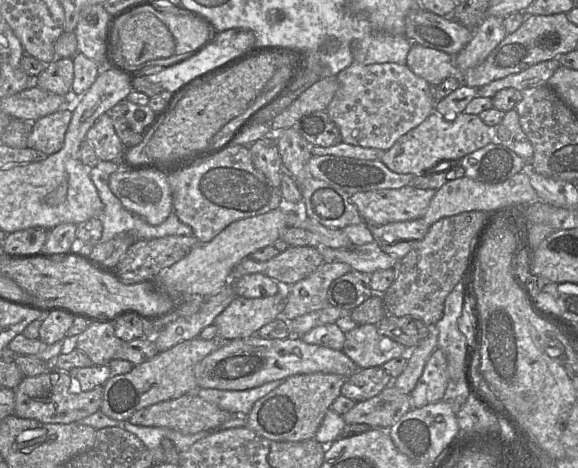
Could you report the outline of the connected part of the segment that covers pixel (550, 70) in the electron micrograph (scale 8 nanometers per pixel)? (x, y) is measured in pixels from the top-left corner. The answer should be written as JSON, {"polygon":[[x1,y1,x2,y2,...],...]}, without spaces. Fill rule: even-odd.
{"polygon":[[558,59,540,62,522,72,508,75,478,88,478,96,493,98,498,91,505,88,522,91,530,87,547,86,547,81,560,66]]}

